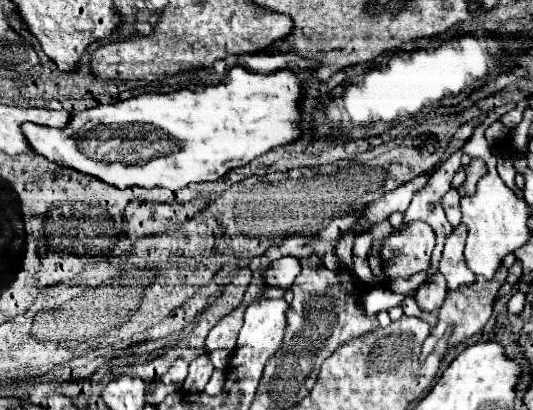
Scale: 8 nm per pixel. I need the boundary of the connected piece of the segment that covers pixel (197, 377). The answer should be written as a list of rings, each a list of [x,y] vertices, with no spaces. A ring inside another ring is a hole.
[[[207,354],[195,358],[195,360],[189,364],[189,376],[185,378],[183,388],[185,388],[185,390],[191,390],[191,392],[203,392],[203,388],[205,388],[205,384],[209,382],[213,370],[215,370],[215,366],[211,364],[211,360],[209,360]]]

